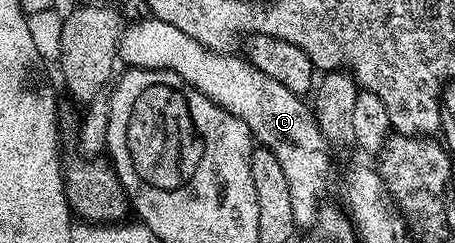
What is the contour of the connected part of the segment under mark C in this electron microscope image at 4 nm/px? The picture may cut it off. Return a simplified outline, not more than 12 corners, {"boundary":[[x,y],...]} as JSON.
{"boundary":[[164,20],[119,59],[171,70],[280,160],[295,227],[313,227],[331,143],[313,109],[234,52]]}

